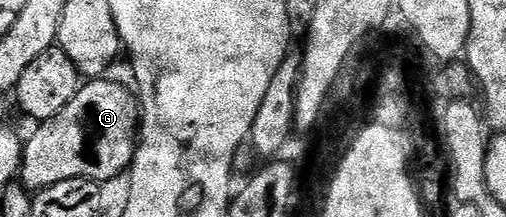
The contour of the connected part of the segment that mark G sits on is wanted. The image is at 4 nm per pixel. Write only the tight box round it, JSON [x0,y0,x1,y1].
[19,79,141,191]

